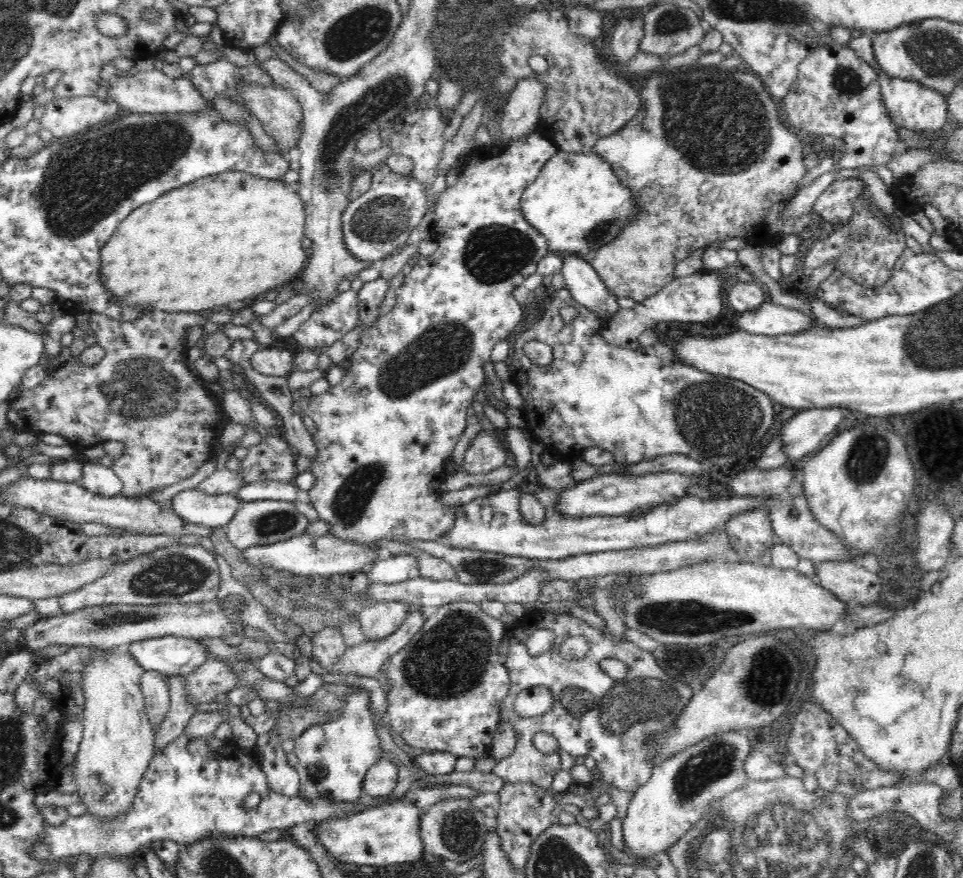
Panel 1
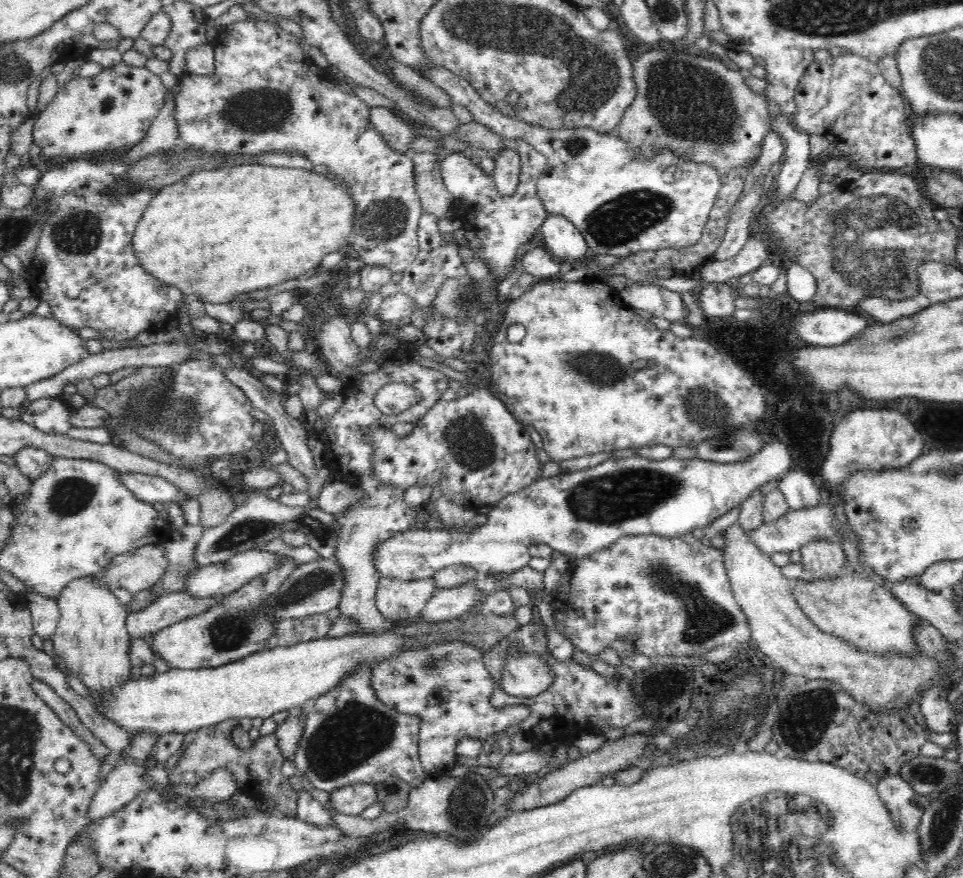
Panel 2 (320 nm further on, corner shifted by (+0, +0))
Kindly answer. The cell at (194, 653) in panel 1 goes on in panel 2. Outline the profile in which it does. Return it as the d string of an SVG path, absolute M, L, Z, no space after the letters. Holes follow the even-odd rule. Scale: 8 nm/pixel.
M282 556L280 563L282 564L278 564L264 576L256 576L256 579L250 580L239 590L228 594L220 604L212 606L206 612L155 632L152 652L159 654L170 668L198 670L217 668L263 651L268 638L276 632L276 626L281 622L271 618L265 607L282 584L299 568L291 557Z

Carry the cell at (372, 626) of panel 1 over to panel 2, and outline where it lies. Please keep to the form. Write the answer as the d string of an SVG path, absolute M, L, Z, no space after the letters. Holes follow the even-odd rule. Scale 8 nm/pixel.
M382 577L376 591L376 607L392 623L412 624L419 620L436 590L434 578L404 582Z

